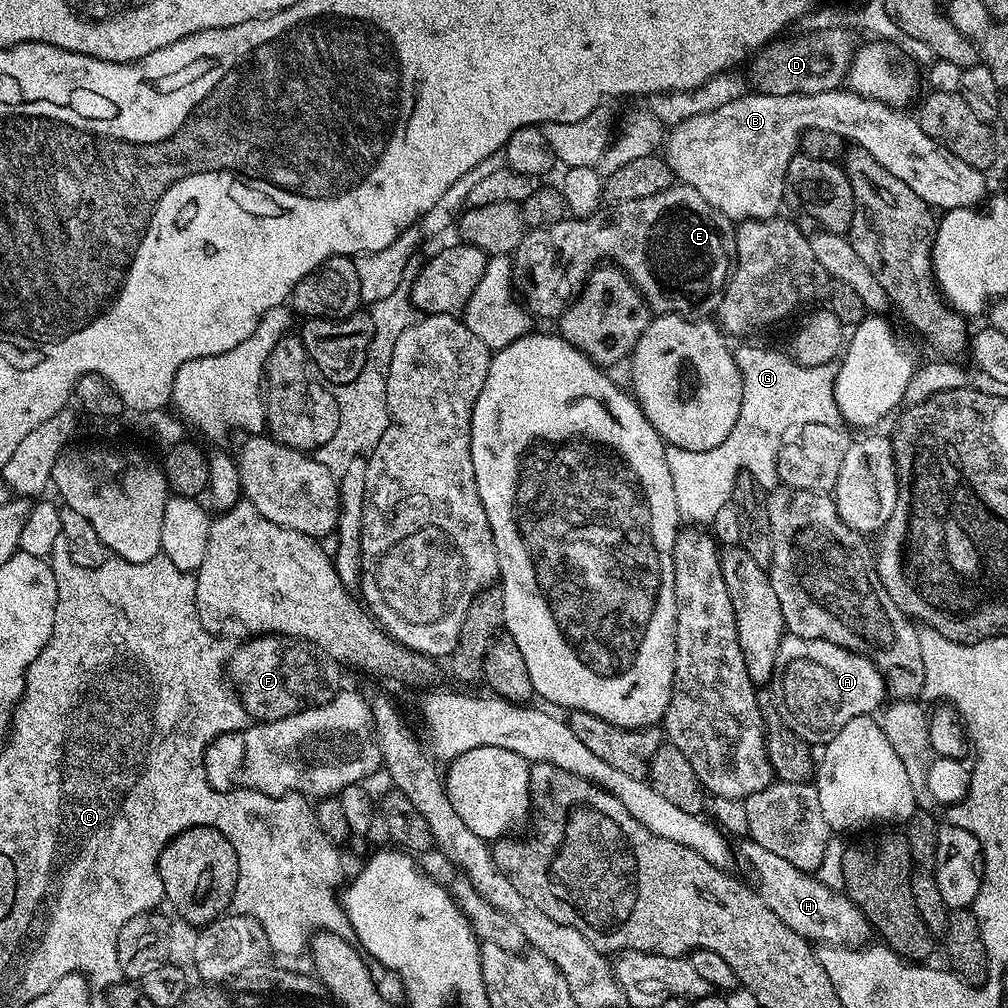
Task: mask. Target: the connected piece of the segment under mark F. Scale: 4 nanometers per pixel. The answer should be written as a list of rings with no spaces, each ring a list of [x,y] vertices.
[[[260,634],[249,644],[244,644],[237,650],[233,660],[230,660],[230,680],[238,689],[240,701],[244,703],[244,709],[248,711],[253,721],[281,720],[290,714],[298,714],[307,708],[317,708],[335,698],[341,691],[340,672],[341,665],[331,660],[320,649],[312,647],[307,640],[297,640],[294,636],[273,636]]]

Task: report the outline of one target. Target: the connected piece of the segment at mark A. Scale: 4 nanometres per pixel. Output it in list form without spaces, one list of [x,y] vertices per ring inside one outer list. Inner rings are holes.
[[[791,634],[785,635],[779,646],[778,662],[775,664],[772,682],[773,685],[776,684],[779,696],[776,698],[776,703],[783,720],[792,732],[812,746],[823,746],[832,741],[839,730],[854,718],[877,713],[888,696],[884,676],[873,666],[872,660],[868,657],[848,651],[836,643],[820,639],[802,639],[801,636]]]

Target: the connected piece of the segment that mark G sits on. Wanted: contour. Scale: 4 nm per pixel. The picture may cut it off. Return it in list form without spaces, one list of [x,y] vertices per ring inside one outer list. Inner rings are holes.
[[[752,342],[741,344],[744,345],[734,352],[742,374],[742,406],[734,430],[730,430],[720,448],[709,452],[681,448],[672,448],[670,452],[670,482],[674,482],[674,498],[678,502],[681,521],[688,526],[703,525],[703,520],[712,520],[720,512],[719,506],[712,504],[708,497],[708,479],[720,480],[725,476],[728,479],[724,484],[725,493],[730,494],[736,489],[736,479],[743,472],[754,479],[772,476],[772,466],[778,462],[780,448],[797,429],[814,423],[835,426],[841,423],[834,398],[835,363],[802,366],[787,351],[755,348]]]

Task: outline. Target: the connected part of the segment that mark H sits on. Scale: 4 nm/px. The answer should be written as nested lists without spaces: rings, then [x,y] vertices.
[[[744,838],[740,848],[738,844],[738,856],[748,860],[752,867],[756,875],[754,887],[762,902],[766,902],[766,906],[770,906],[770,910],[774,910],[774,914],[803,940],[816,946],[858,949],[873,939],[874,929],[866,914],[843,891],[826,886],[819,878],[798,870],[798,866],[790,866],[786,858],[778,858],[778,854],[766,850],[766,846],[758,846],[751,838]]]

